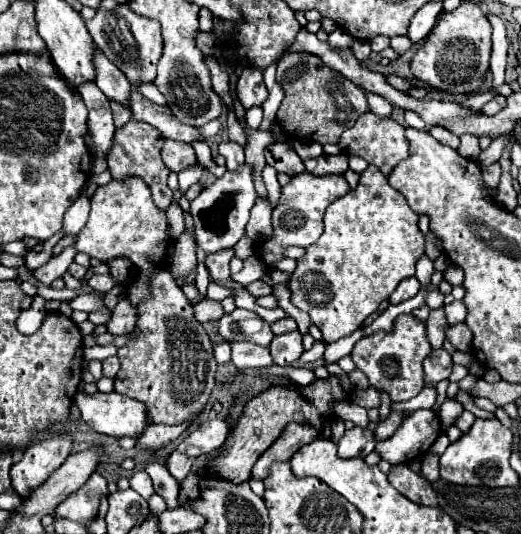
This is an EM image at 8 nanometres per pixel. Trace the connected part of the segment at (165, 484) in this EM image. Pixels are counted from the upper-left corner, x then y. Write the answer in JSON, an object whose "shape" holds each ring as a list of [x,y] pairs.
{"shape":[[[160,458],[160,460],[152,462],[152,464],[146,468],[146,472],[150,474],[150,478],[152,478],[152,482],[154,482],[156,494],[162,496],[164,502],[166,502],[166,506],[168,506],[168,510],[172,510],[172,508],[178,508],[178,506],[180,506],[180,502],[178,502],[180,484],[168,474],[164,462],[166,462],[166,458]]]}

